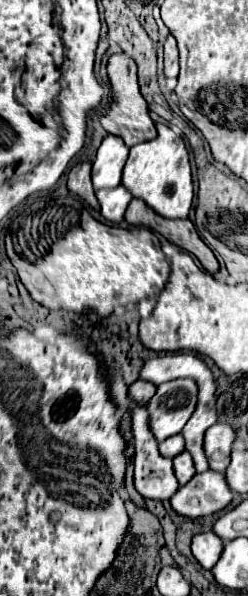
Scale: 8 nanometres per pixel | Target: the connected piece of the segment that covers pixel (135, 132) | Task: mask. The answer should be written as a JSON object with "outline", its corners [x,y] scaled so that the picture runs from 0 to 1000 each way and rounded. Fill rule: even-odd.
{"outline":[[[460,91],[435,101],[435,128],[444,128],[444,141],[452,141],[452,178],[435,185],[427,195],[403,198],[411,215],[435,225],[484,228],[500,235],[500,242],[540,245],[565,242],[581,235],[613,235],[629,228],[629,215],[621,205],[597,195],[597,178],[565,158],[556,148],[556,131],[548,131],[548,107],[524,94],[508,91]]]}

